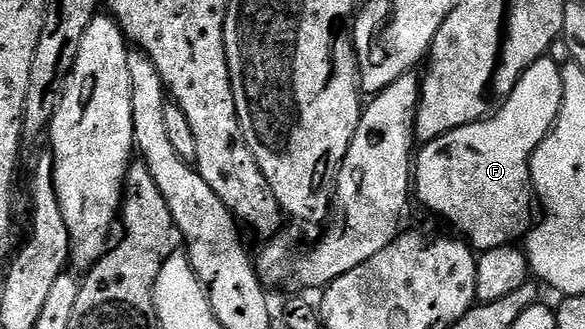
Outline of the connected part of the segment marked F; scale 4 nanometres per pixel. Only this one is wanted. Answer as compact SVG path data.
M542 58L532 64L517 79L515 90L492 116L477 120L462 128L443 134L438 140L428 141L425 148L415 156L415 200L429 212L442 216L449 224L458 228L460 235L478 253L504 248L520 241L528 233L535 208L533 182L529 179L529 163L533 151L541 145L543 138L553 131L563 98L561 81L562 65Z

